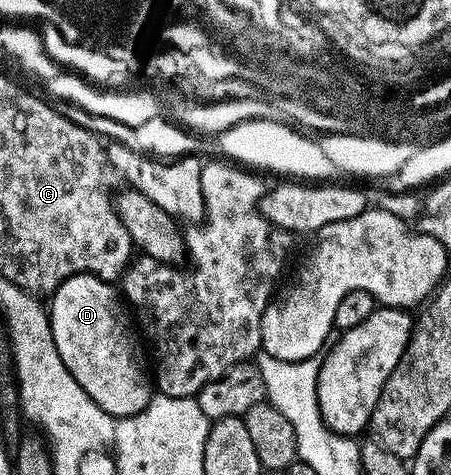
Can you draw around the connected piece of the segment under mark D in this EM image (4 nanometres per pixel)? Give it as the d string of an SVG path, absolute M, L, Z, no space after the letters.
M77 273L54 290L48 301L48 312L52 339L56 339L56 351L60 351L64 367L72 371L72 379L76 379L76 383L88 391L88 395L101 409L113 417L131 417L148 407L152 396L152 373L148 368L147 354L142 354L144 341L119 290L111 282L101 281L91 273Z

